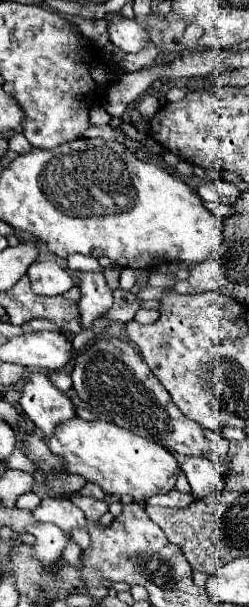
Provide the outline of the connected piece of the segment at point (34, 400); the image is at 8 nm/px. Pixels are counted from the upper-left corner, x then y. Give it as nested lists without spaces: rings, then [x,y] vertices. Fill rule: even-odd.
[[[33,372],[23,384],[21,400],[23,412],[33,420],[33,424],[45,432],[53,434],[55,426],[75,416],[75,406],[65,392],[53,386],[49,376],[43,372]]]

